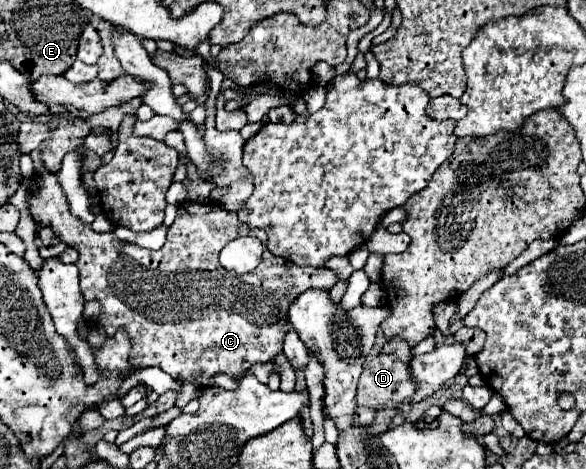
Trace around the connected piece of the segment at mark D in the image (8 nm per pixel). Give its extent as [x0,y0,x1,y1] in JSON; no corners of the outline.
[357,353,417,433]

